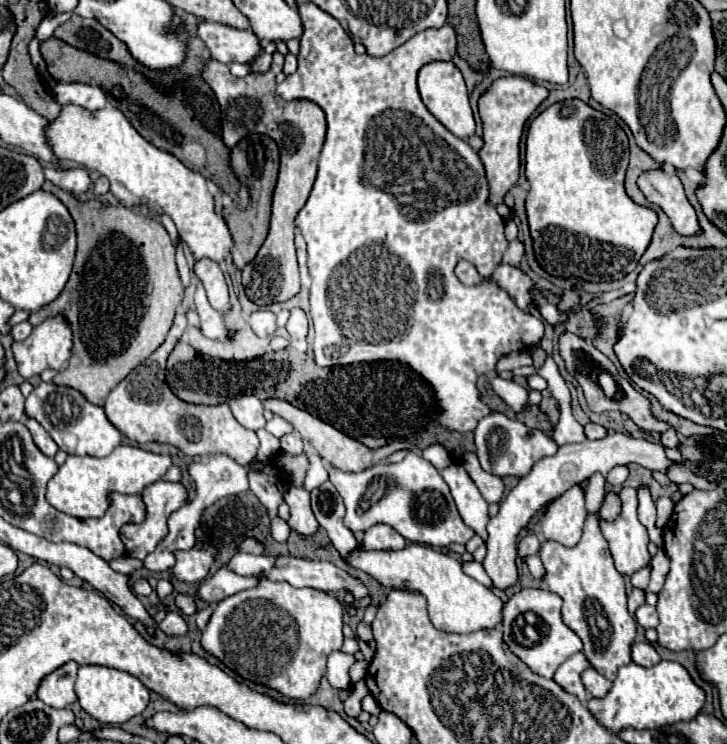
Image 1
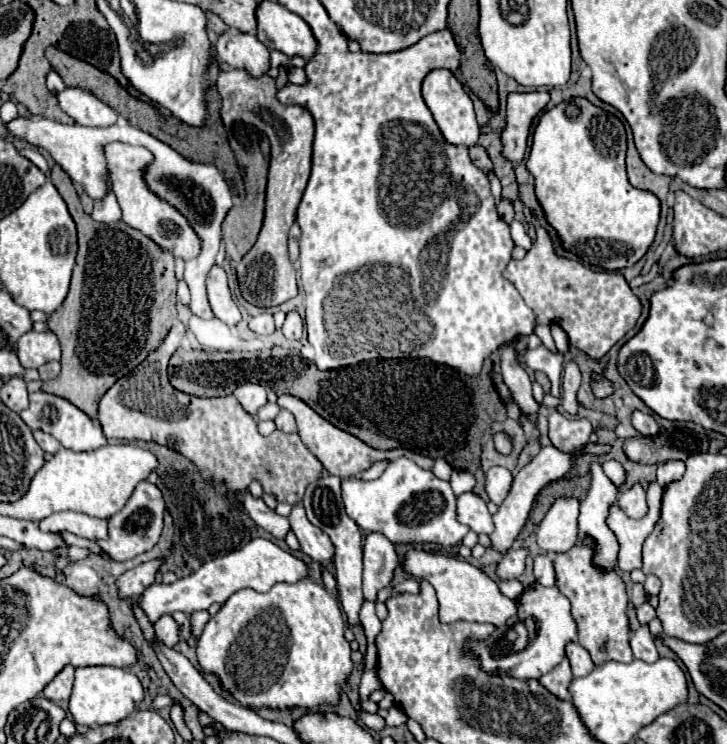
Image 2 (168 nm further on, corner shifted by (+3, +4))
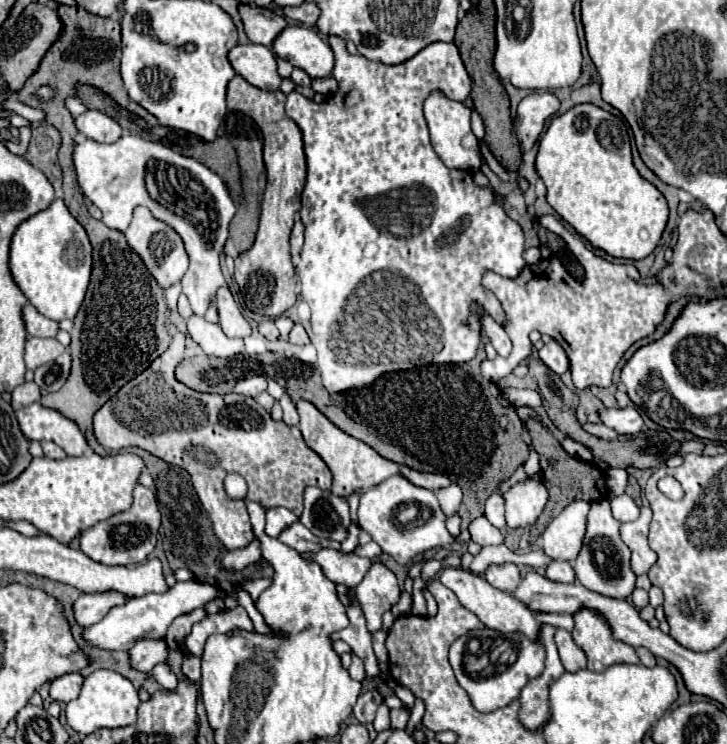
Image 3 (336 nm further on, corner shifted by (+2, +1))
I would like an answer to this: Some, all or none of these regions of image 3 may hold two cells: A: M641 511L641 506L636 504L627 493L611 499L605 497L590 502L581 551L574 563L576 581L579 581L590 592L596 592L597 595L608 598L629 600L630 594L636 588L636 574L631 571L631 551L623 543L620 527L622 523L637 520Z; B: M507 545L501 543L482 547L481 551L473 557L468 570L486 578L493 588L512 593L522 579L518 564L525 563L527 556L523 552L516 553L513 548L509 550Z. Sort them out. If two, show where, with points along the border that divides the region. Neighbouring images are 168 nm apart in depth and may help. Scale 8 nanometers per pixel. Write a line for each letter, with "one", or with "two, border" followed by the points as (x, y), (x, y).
A: two, border (610, 499), (610, 510), (621, 523)
B: two, border (517, 565), (513, 562), (492, 563), (483, 572), (484, 576)

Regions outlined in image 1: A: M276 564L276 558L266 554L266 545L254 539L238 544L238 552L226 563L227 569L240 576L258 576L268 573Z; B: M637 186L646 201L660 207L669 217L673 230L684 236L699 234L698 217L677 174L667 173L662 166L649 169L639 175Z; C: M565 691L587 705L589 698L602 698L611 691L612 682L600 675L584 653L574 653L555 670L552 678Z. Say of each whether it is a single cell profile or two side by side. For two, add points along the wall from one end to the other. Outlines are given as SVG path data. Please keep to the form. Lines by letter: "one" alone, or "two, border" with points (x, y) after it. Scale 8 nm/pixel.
A: two, border (238, 552), (252, 553), (265, 554)
B: one
C: two, border (591, 668), (587, 668), (581, 674), (582, 684), (590, 697)

